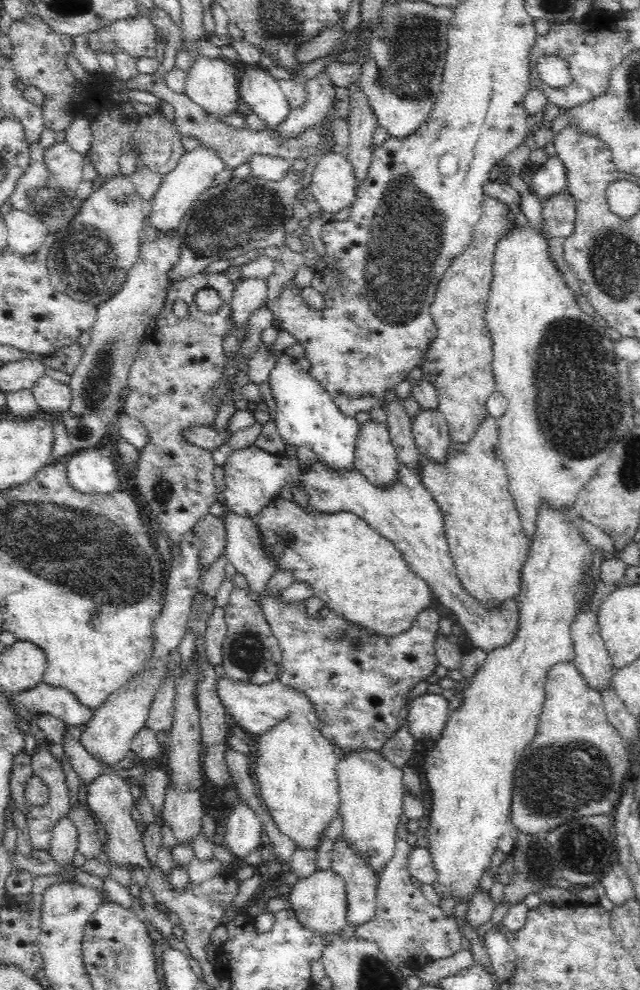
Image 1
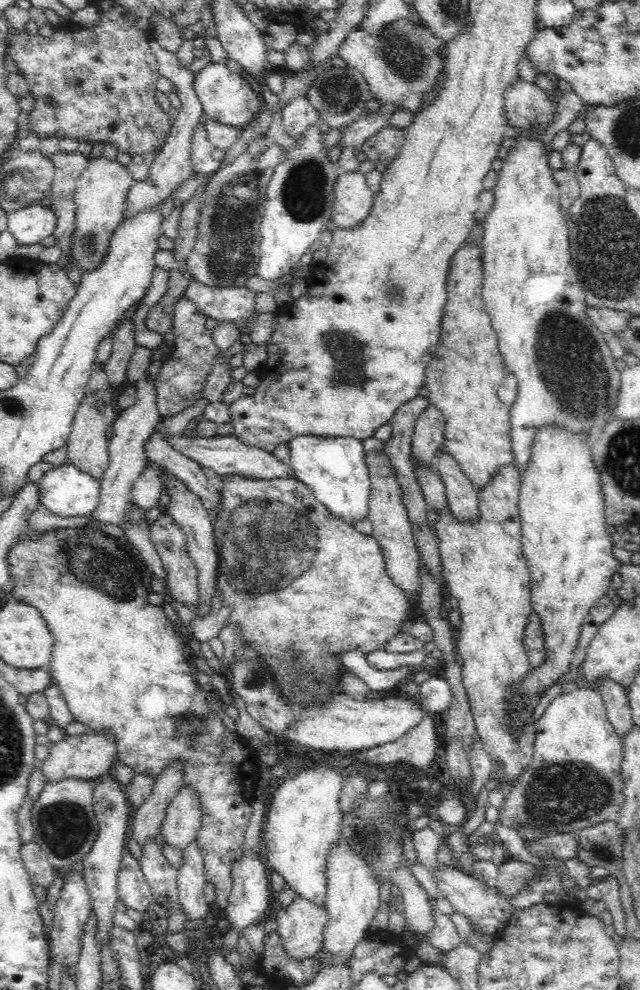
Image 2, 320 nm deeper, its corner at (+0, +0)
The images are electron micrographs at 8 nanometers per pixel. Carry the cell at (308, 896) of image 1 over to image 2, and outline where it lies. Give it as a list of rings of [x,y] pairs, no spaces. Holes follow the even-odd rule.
[[[297,895],[290,906],[277,913],[275,930],[288,956],[302,961],[319,955],[328,920],[326,912],[324,905],[315,905]]]

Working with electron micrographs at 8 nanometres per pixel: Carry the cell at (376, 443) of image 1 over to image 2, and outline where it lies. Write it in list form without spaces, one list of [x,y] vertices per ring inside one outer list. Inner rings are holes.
[[[370,452],[370,454],[365,454],[365,461],[371,480],[369,511],[367,512],[367,518],[372,523],[373,533],[371,536],[380,545],[386,573],[390,579],[394,580],[394,584],[398,584],[398,587],[402,588],[409,600],[419,592],[420,588],[419,554],[413,538],[413,528],[408,521],[408,513],[402,505],[402,490],[398,486],[388,455]]]

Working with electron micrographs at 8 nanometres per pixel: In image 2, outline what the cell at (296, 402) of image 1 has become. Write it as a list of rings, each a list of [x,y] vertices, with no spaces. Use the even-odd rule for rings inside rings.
[[[298,435],[289,440],[289,464],[295,478],[302,481],[332,516],[354,526],[368,520],[371,480],[362,441],[354,437]]]

